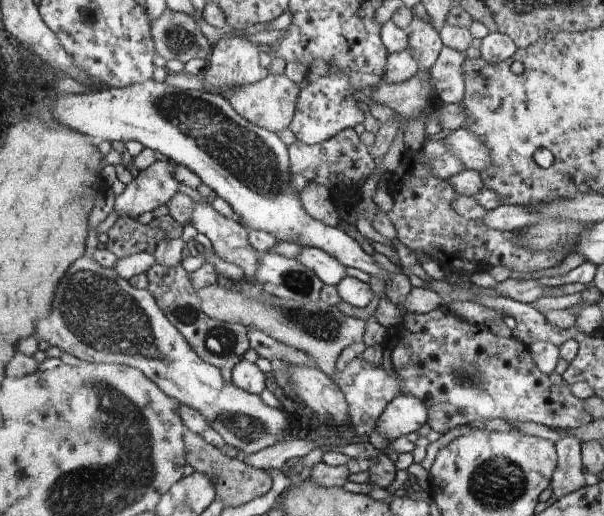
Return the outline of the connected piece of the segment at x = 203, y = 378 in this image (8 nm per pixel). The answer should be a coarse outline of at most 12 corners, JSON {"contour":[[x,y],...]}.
{"contour":[[98,193],[85,255],[36,338],[145,372],[251,455],[284,410],[227,381],[150,289],[94,257],[115,210]]}

